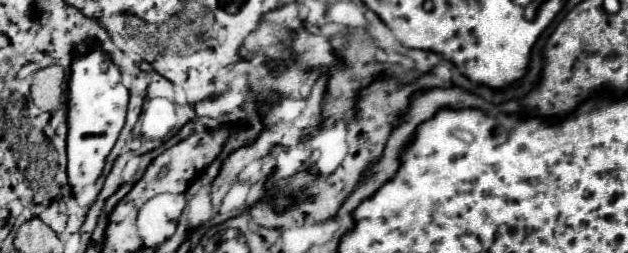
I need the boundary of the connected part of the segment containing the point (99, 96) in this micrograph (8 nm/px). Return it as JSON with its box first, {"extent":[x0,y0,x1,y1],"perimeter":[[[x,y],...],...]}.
{"extent":[68,44,128,196],"perimeter":[[[96,44],[84,56],[76,56],[68,92],[68,178],[74,196],[102,174],[104,160],[124,126],[126,108],[128,90],[120,82],[120,70],[110,58]]]}

